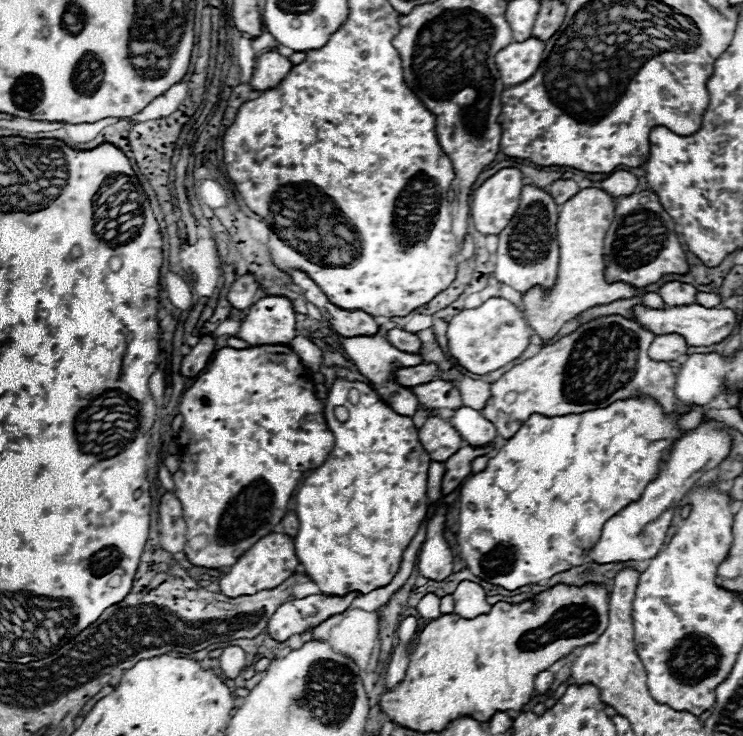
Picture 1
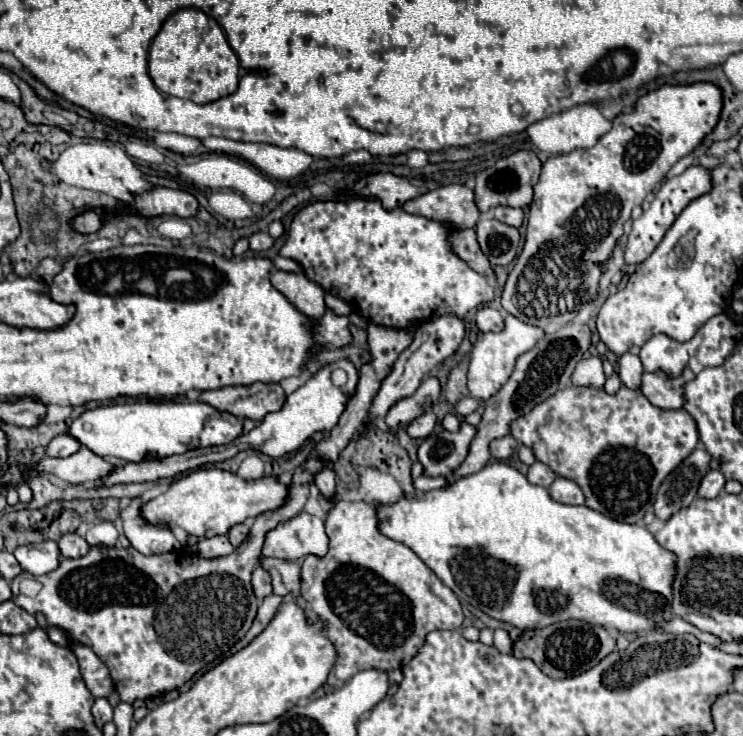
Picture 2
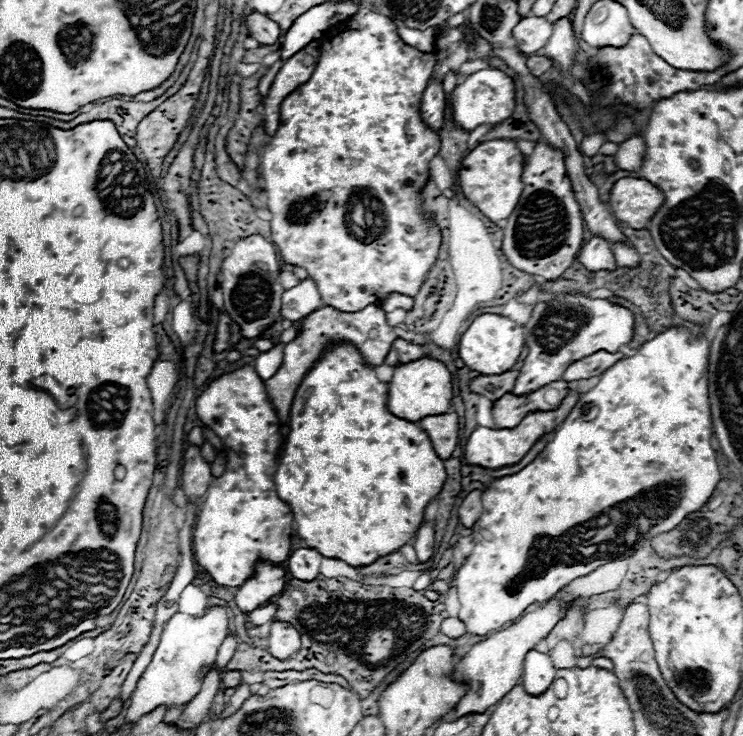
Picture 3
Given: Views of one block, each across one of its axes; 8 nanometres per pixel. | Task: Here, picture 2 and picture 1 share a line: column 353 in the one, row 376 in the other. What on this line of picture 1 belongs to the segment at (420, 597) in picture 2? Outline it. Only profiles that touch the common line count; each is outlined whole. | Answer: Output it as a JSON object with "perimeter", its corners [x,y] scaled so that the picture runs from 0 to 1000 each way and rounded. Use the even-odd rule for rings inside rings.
{"perimeter":[[[818,429],[783,440],[767,457],[732,470],[721,484],[694,495],[659,524],[659,541],[649,554],[649,565],[659,571],[676,595],[689,595],[713,563],[759,565],[816,554],[829,543],[856,533],[883,541],[896,557],[910,557],[910,503],[899,492],[872,486],[872,470],[880,454],[861,446],[843,429]]]}

